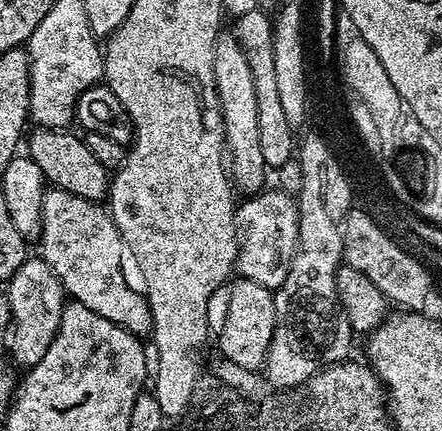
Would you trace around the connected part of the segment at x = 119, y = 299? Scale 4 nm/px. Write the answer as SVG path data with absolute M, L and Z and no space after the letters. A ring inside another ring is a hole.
M52 187L45 191L45 223L41 227L39 238L41 260L55 271L61 285L72 300L83 303L83 307L91 307L95 315L103 315L103 319L111 319L119 327L138 335L145 335L152 330L153 316L149 310L149 301L145 297L145 280L143 271L139 271L137 257L127 247L119 227L104 204L79 199L79 195L71 195L71 191L63 191Z

